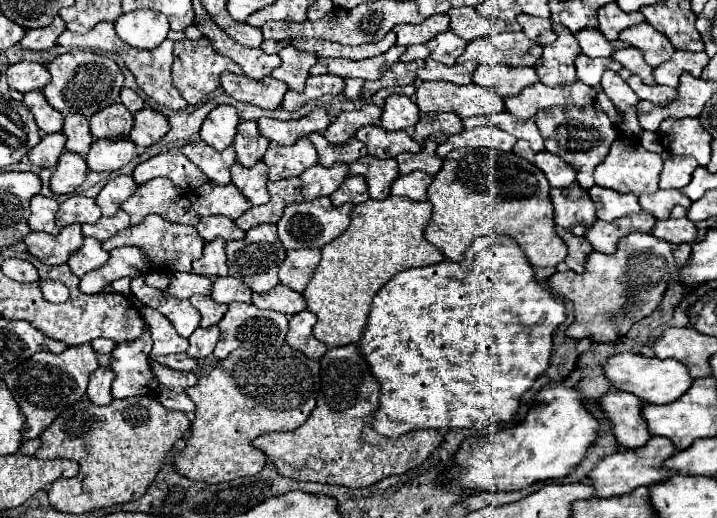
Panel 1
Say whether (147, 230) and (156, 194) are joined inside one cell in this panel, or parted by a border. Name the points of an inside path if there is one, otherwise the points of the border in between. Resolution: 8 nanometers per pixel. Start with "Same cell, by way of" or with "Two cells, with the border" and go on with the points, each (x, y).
Two cells, with the border (131, 225), (137, 225), (148, 215), (156, 214), (172, 223), (195, 227)

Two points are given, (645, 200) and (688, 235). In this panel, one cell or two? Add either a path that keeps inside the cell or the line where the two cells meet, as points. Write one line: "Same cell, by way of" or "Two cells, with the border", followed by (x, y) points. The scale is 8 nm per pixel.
Two cells, with the border (657, 220), (669, 219), (671, 212), (673, 211), (673, 208), (675, 208), (675, 206), (682, 206), (685, 207), (687, 210)

